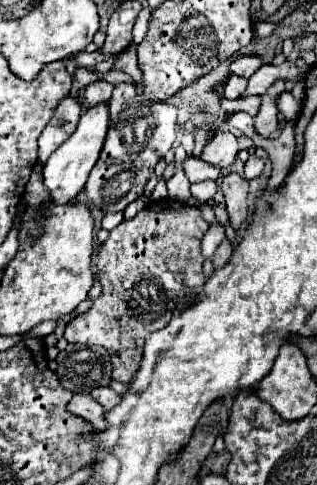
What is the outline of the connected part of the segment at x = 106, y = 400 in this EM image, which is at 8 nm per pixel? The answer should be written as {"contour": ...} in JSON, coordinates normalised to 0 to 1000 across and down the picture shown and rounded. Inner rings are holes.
{"contour":[[[303,800],[290,804],[290,821],[328,837],[328,845],[360,841],[379,829],[379,816],[353,800]]]}

